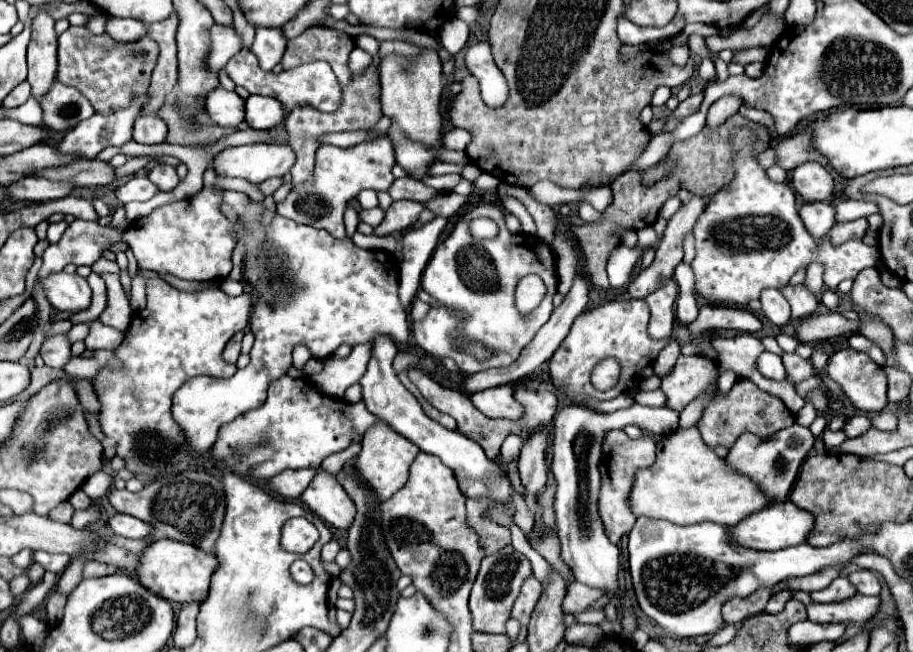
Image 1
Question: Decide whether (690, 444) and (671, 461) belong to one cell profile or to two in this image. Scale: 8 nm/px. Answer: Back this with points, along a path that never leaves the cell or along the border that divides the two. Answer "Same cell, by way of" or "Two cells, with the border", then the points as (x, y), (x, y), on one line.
Same cell, by way of (681, 450)

